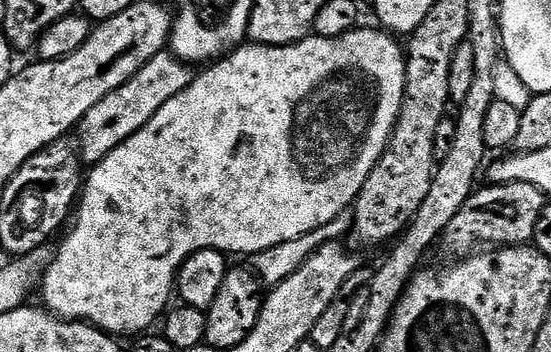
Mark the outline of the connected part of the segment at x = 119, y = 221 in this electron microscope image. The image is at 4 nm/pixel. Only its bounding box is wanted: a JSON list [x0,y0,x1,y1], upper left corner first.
[39,28,407,336]

